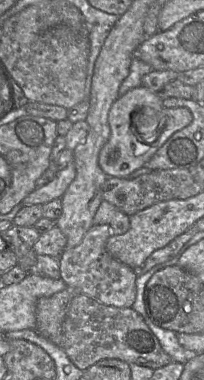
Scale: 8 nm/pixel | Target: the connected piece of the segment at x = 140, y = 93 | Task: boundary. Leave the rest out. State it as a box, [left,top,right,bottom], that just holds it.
[98,85,164,178]

